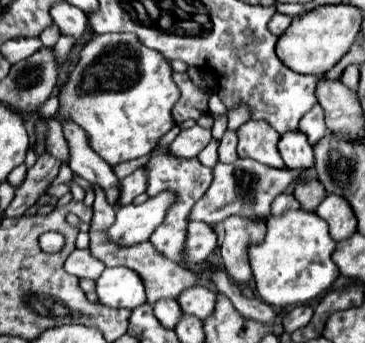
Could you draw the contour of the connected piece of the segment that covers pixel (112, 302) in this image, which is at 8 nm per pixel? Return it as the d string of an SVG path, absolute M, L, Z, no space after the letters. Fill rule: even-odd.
M126 266L106 268L102 272L102 276L96 280L96 294L98 294L100 302L110 308L132 310L146 302L142 280L138 278L138 274L134 270L130 270ZM122 302L132 302L132 308L130 308L130 304L122 304Z

